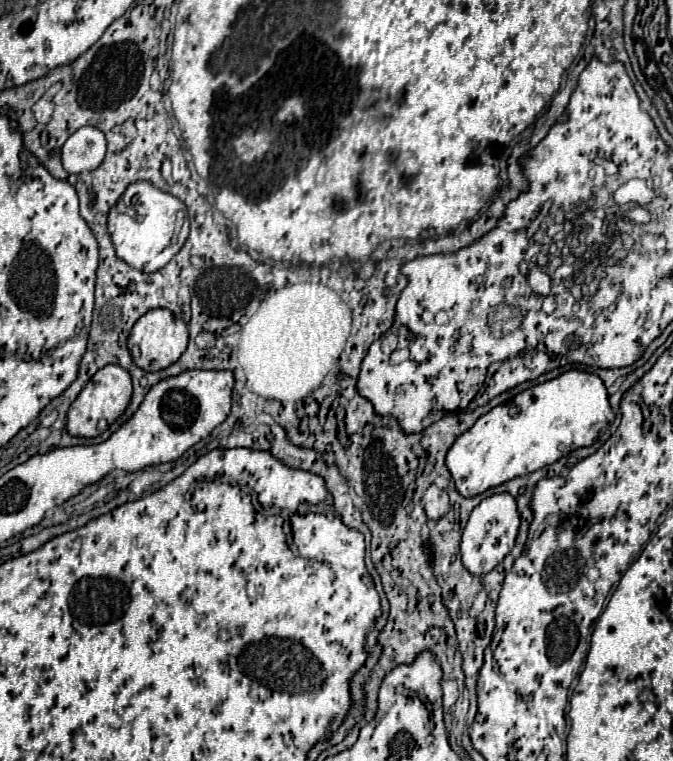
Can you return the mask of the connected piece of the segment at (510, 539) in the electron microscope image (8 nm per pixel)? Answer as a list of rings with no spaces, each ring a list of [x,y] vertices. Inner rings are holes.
[[[508,492],[492,494],[484,498],[470,514],[470,520],[461,535],[460,554],[466,570],[474,576],[488,574],[496,564],[504,560],[504,556],[514,548],[514,540],[520,526],[520,512],[516,499]]]

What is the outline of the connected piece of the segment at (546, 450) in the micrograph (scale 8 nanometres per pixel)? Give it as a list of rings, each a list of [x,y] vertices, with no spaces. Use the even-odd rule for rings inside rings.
[[[568,370],[558,378],[546,380],[534,388],[516,394],[510,402],[500,404],[492,408],[488,414],[480,416],[470,430],[462,432],[456,438],[456,442],[446,454],[446,466],[454,478],[456,490],[462,496],[476,496],[506,480],[544,468],[576,448],[590,446],[598,438],[598,432],[610,422],[614,422],[614,412],[608,404],[608,392],[604,382],[592,372]]]

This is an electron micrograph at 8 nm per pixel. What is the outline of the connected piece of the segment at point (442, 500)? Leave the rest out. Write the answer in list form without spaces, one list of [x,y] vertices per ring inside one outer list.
[[[430,486],[422,498],[422,506],[424,506],[424,512],[430,520],[438,520],[442,518],[444,514],[448,514],[450,510],[450,502],[448,502],[448,494],[446,490],[440,490],[438,486]]]

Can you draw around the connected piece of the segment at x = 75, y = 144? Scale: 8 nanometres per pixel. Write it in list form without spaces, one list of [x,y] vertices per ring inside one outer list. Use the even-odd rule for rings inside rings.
[[[96,126],[78,128],[62,146],[62,166],[70,174],[90,172],[100,166],[106,154],[104,134]]]

